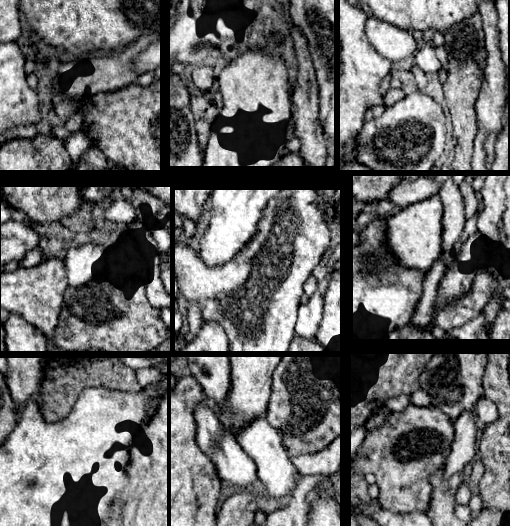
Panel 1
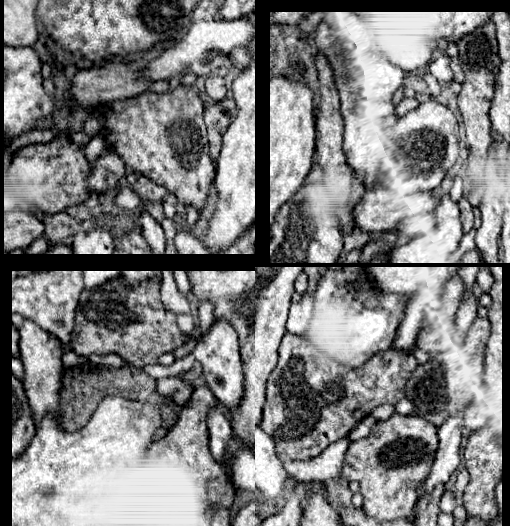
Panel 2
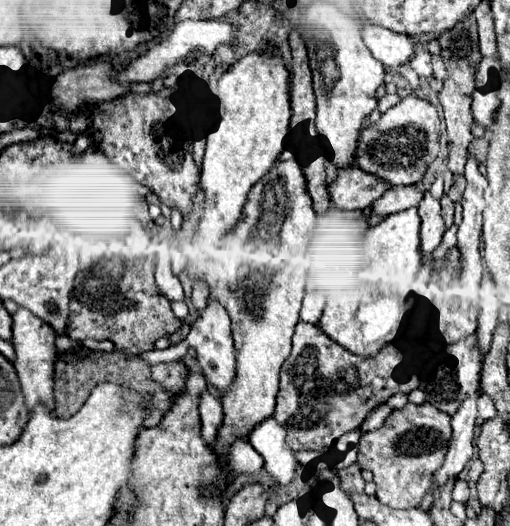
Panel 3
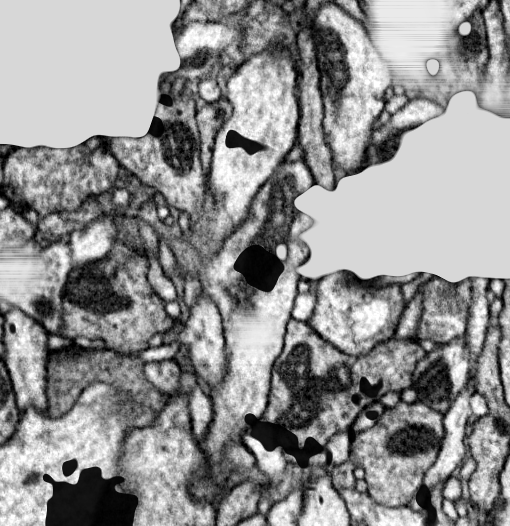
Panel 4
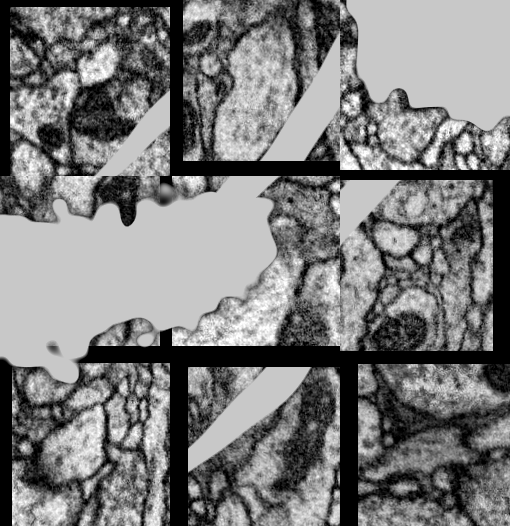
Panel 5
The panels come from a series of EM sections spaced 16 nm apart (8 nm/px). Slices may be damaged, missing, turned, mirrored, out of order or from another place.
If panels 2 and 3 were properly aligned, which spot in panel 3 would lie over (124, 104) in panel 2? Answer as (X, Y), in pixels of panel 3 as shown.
(109, 104)

